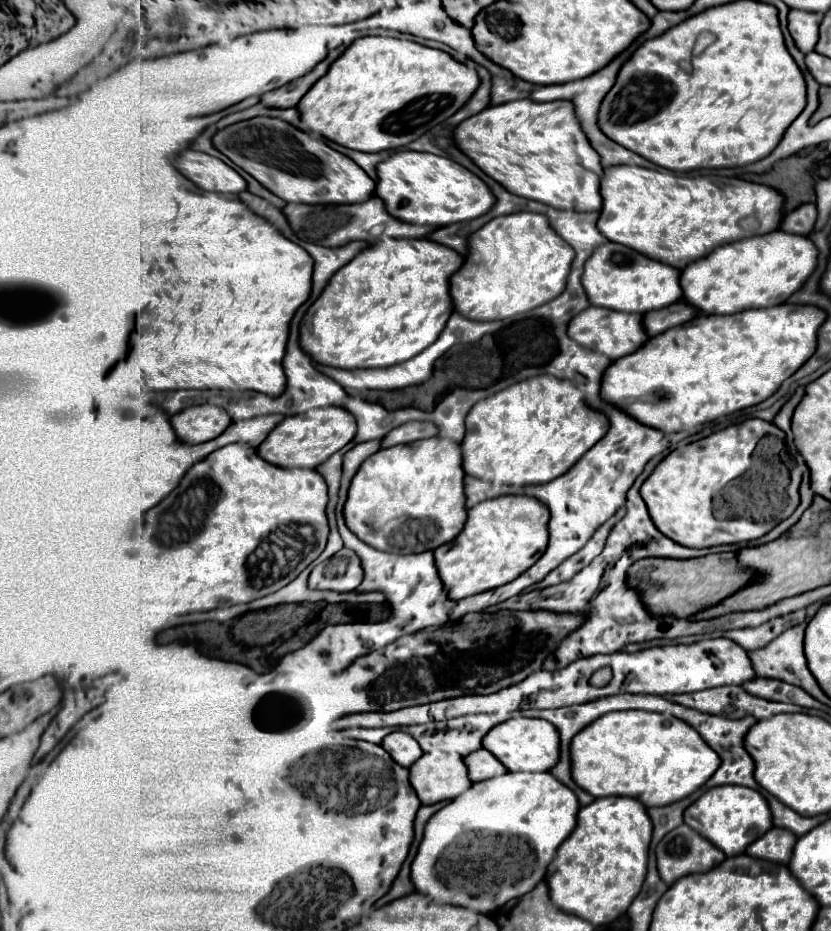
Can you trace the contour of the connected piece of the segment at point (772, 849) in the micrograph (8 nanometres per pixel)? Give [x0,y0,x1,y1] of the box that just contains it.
[746,828,796,864]

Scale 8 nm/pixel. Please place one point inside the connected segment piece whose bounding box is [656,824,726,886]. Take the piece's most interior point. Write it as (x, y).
(681, 852)

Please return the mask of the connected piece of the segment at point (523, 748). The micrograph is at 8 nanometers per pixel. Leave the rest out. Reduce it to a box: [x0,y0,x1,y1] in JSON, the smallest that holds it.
[484,718,560,772]

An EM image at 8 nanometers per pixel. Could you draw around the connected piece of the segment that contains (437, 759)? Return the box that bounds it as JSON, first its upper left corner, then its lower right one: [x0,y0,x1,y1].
[410,754,472,804]

